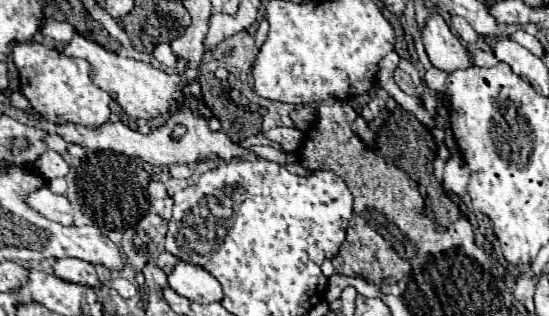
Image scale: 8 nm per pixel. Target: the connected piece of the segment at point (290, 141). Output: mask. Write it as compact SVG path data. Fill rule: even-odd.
M276 127L272 131L264 133L270 141L278 141L285 151L294 151L298 149L299 144L304 140L304 134L297 128Z

